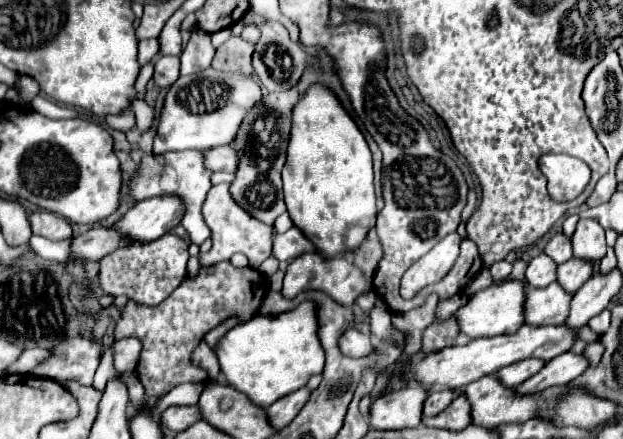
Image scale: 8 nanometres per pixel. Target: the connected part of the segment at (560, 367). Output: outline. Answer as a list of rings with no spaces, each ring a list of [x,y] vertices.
[[[565,352],[561,356],[555,356],[553,360],[549,360],[541,372],[537,372],[535,376],[527,378],[523,384],[515,386],[515,394],[517,396],[527,396],[527,394],[539,394],[547,388],[553,386],[563,386],[569,384],[571,380],[575,380],[579,376],[579,372],[583,372],[587,368],[587,360],[581,354],[573,354],[573,352]]]

